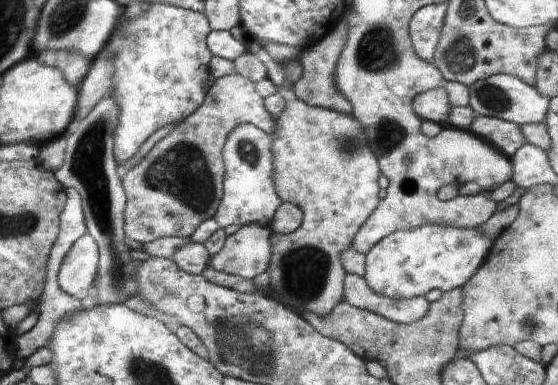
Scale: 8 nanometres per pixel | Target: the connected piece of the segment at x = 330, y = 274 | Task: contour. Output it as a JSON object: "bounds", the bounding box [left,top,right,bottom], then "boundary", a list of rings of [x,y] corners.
{"bounds":[266,82,381,319],"boundary":[[[284,82],[277,93],[285,101],[285,107],[278,113],[278,127],[271,134],[274,183],[278,183],[278,195],[282,195],[286,203],[302,209],[303,221],[293,233],[272,233],[273,258],[266,271],[270,277],[267,293],[300,316],[310,311],[324,319],[345,296],[346,271],[341,256],[353,246],[358,231],[381,204],[378,199],[380,161],[374,156],[362,123],[358,123],[354,117],[324,107],[312,107],[304,100],[297,99],[290,83]]]}

